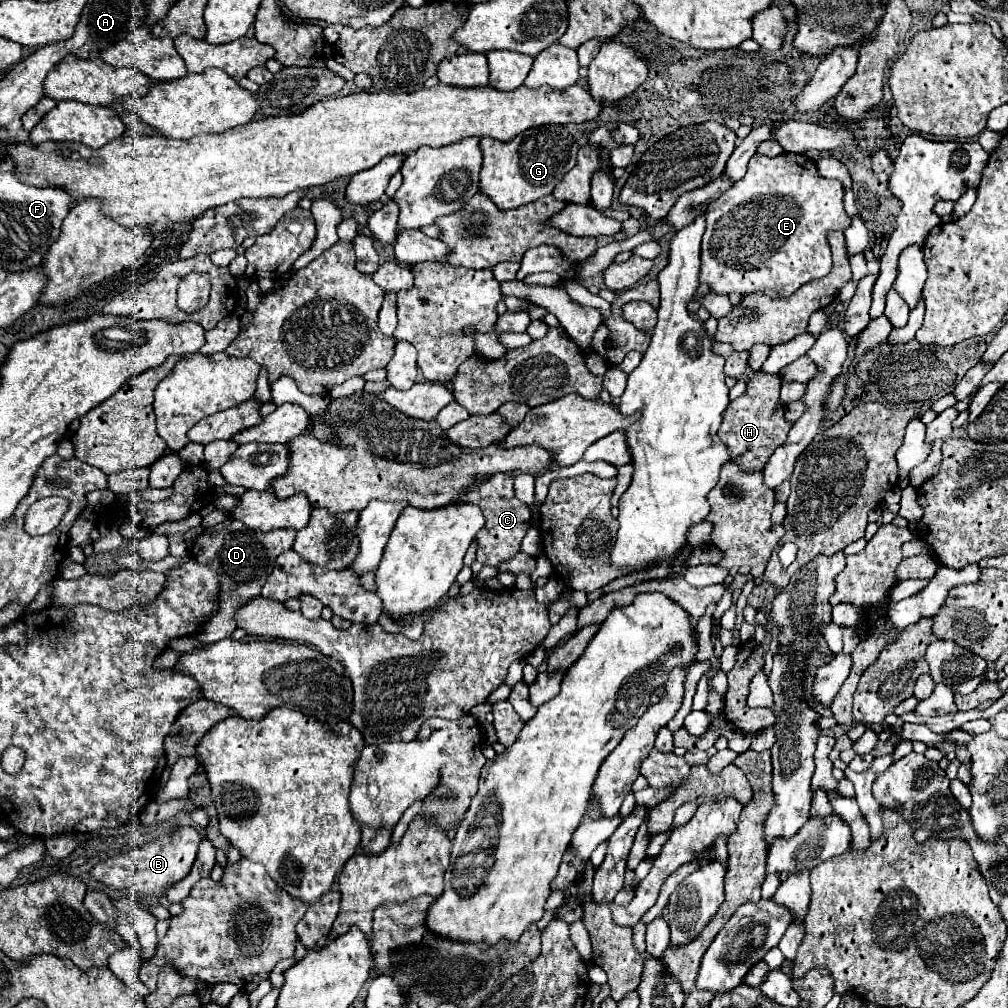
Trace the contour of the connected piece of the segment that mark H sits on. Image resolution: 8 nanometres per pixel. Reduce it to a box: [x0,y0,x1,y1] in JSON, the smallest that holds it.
[713,343,791,471]

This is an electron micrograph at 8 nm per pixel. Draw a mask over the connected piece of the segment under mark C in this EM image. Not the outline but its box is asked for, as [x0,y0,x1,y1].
[457,473,531,567]

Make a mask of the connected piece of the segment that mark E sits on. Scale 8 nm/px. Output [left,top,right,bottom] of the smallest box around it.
[699,153,851,299]

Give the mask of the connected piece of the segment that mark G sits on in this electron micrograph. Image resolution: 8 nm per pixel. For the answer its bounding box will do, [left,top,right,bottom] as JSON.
[479,125,579,209]

